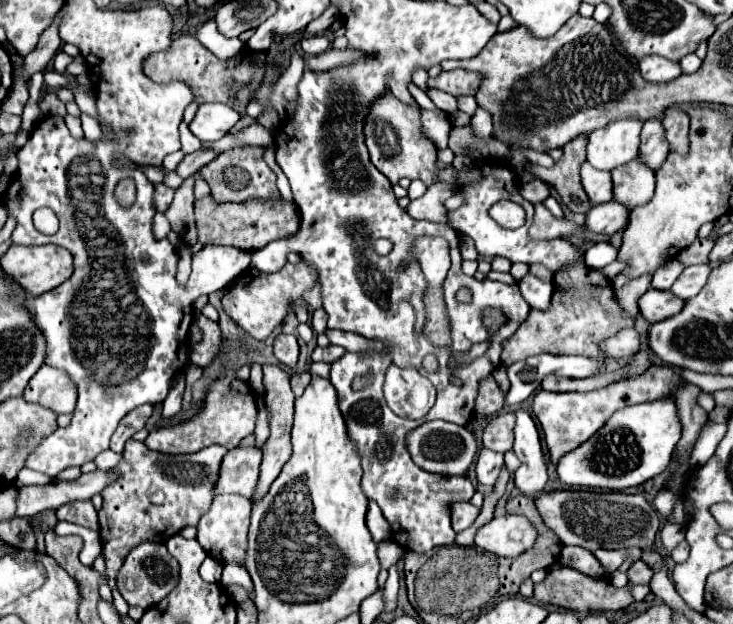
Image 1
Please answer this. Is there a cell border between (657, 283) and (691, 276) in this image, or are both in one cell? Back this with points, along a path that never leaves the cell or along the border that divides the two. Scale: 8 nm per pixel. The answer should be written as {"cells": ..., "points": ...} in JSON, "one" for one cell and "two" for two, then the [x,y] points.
{"cells":"two","points":[[670,290],[676,279],[684,271],[685,266]]}

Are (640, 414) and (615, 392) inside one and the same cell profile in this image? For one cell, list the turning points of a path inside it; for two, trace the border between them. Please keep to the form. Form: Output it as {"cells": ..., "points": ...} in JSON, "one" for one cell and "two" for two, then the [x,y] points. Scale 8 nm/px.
{"cells":"two","points":[[565,454],[578,449],[593,434],[599,433],[599,430],[604,428],[605,422],[616,411],[630,405],[673,397]]}

